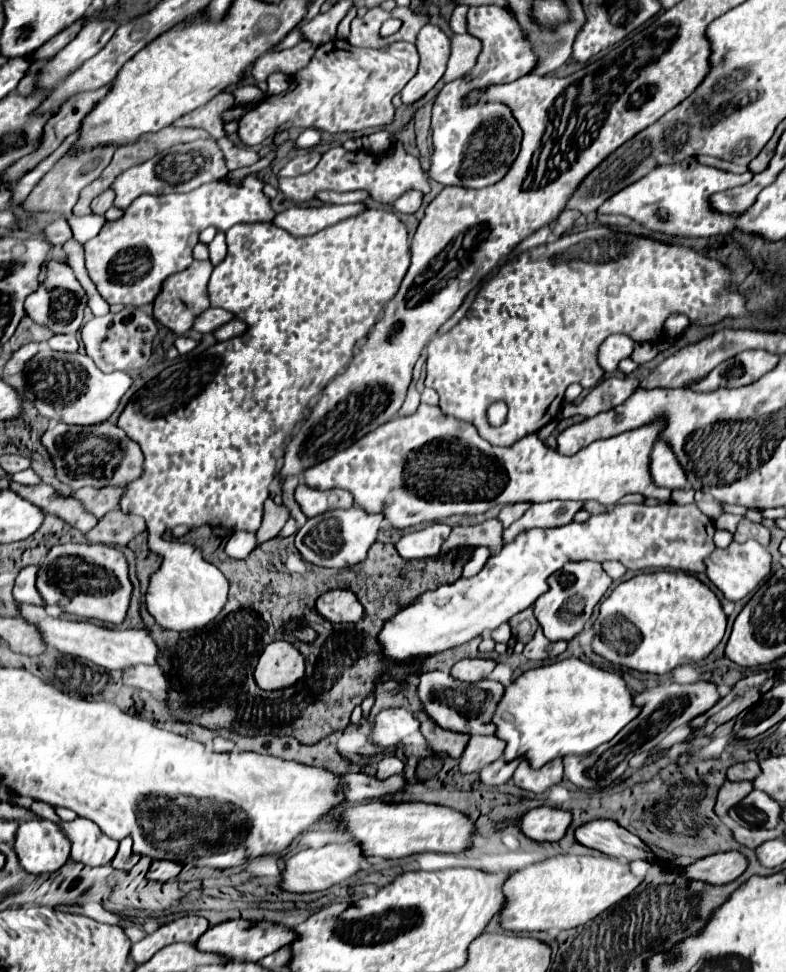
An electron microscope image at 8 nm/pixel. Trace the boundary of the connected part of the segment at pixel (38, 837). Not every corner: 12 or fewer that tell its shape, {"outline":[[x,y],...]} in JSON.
{"outline":[[52,821],[18,827],[14,851],[24,871],[54,873],[70,843]]}

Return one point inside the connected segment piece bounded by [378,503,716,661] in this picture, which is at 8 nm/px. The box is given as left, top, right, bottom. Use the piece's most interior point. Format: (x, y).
(669, 536)

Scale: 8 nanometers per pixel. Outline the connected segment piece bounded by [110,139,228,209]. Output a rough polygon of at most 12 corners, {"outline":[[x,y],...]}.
{"outline":[[216,141],[174,145],[114,179],[114,207],[224,179]]}

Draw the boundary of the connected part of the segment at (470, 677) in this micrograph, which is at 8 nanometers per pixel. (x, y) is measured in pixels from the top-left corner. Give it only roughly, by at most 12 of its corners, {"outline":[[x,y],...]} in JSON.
{"outline":[[462,659],[452,667],[458,681],[484,679],[496,661]]}

